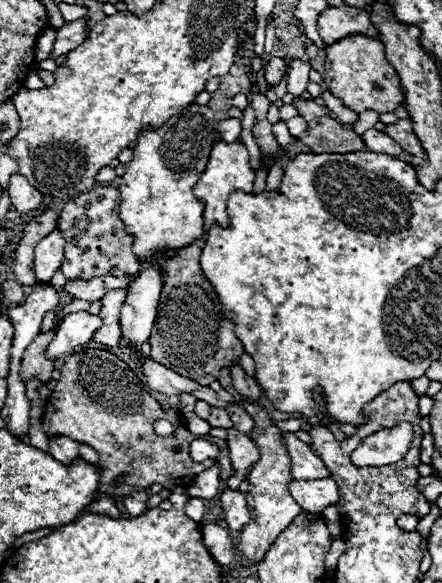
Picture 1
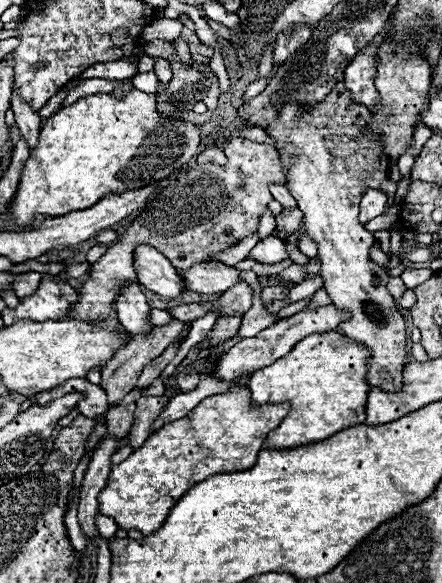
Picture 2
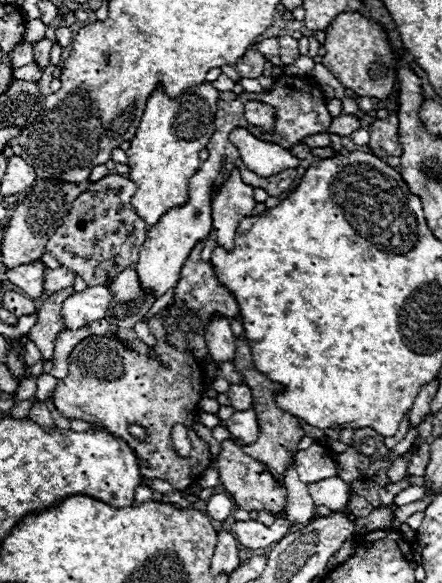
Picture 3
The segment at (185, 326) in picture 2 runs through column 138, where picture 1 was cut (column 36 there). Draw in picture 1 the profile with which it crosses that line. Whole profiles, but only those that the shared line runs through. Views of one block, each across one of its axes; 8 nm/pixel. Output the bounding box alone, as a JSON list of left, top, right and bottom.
[20,330,54,384]

